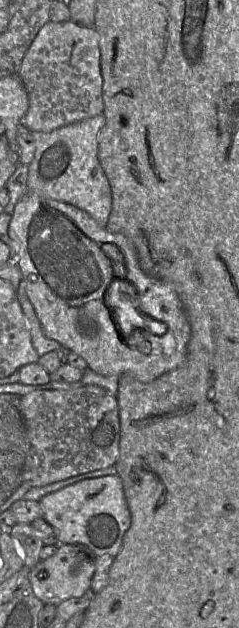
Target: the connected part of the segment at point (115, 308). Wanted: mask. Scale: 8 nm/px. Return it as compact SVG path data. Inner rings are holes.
M114 279L109 285L105 294L105 303L112 314L120 334L125 339L131 334L131 327L128 325L128 320L156 321L139 311L137 308L136 291L124 279Z

